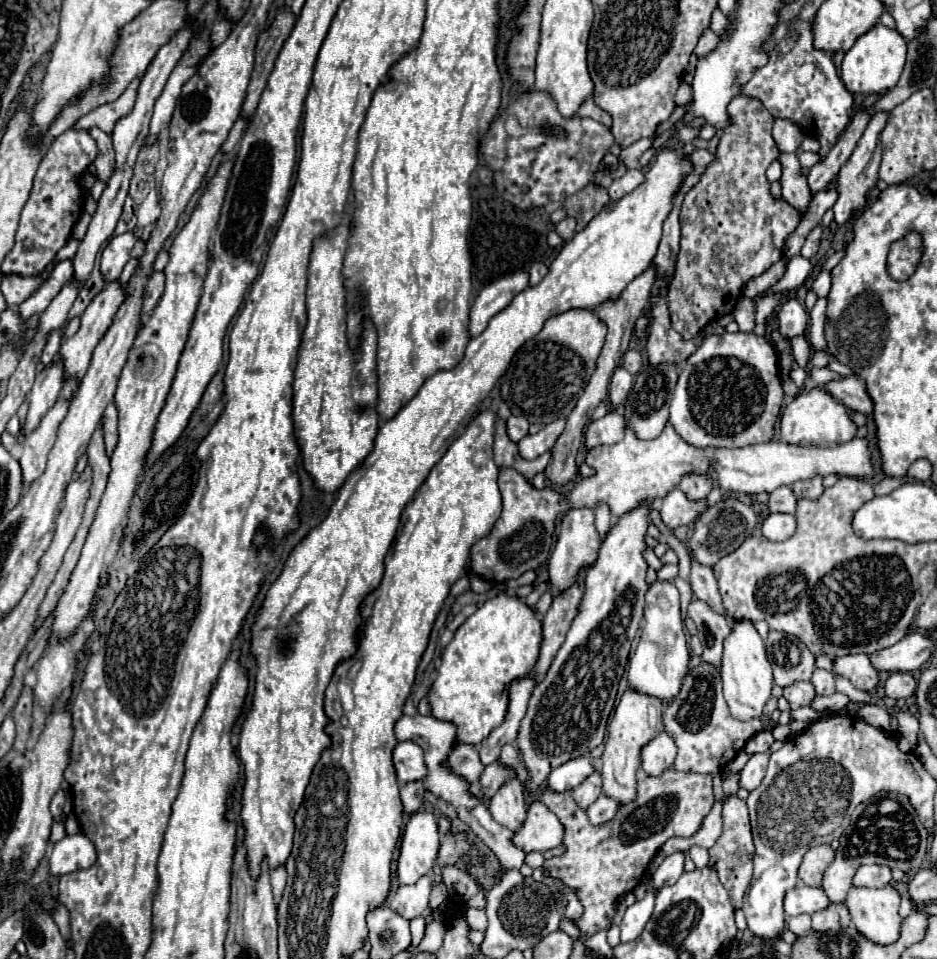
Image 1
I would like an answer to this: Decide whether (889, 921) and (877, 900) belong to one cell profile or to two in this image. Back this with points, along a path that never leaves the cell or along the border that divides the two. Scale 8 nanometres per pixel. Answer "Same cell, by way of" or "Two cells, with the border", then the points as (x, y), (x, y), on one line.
Same cell, by way of (884, 914)

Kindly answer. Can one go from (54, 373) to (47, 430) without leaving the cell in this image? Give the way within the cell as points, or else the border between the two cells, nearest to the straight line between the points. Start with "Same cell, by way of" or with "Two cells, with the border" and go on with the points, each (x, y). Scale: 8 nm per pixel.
Two cells, with the border (25, 437), (39, 426), (42, 419), (46, 417), (47, 412), (57, 403), (63, 389), (64, 379)

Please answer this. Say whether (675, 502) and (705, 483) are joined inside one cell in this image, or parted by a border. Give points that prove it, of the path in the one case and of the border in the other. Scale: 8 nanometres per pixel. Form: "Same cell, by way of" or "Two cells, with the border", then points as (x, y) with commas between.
Two cells, with the border (678, 487), (679, 490), (681, 490), (681, 492), (683, 492), (683, 494), (685, 494), (687, 498), (689, 498), (689, 500), (698, 502), (706, 499)

